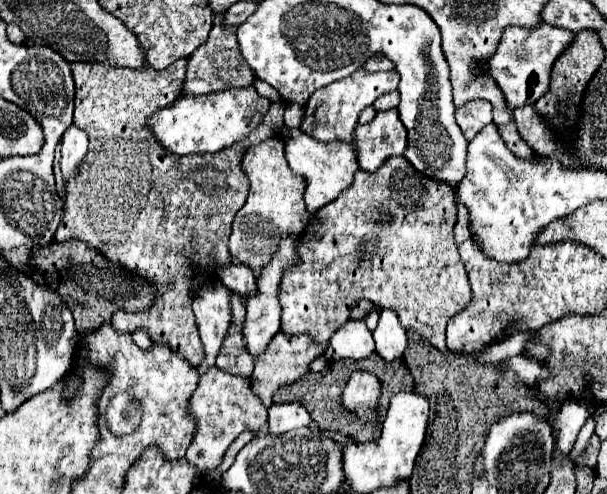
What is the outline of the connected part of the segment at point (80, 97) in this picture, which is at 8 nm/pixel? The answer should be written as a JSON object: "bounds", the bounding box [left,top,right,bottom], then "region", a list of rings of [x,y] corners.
{"bounds":[55,60,283,366],"region":[[[177,60],[171,68],[155,70],[151,66],[143,70],[131,68],[113,68],[109,64],[97,62],[75,62],[73,78],[75,78],[75,118],[73,122],[83,128],[89,136],[89,152],[79,164],[77,174],[71,176],[65,188],[65,214],[57,228],[55,242],[65,240],[83,240],[91,244],[111,262],[121,264],[123,268],[159,284],[159,296],[155,304],[147,312],[125,312],[119,310],[113,314],[111,324],[117,332],[133,332],[135,328],[143,328],[149,332],[153,342],[167,342],[173,350],[181,352],[193,366],[199,366],[203,360],[203,344],[199,340],[199,332],[195,328],[195,316],[191,312],[191,302],[197,290],[209,282],[215,282],[215,264],[229,264],[231,254],[227,252],[227,240],[231,234],[231,222],[237,210],[245,204],[249,184],[247,176],[241,170],[243,150],[259,144],[271,136],[277,136],[283,126],[283,100],[271,104],[265,120],[239,144],[225,148],[215,154],[195,154],[177,158],[175,154],[167,154],[167,150],[155,140],[147,116],[157,112],[159,108],[167,108],[173,100],[179,98],[185,82],[187,64],[185,60]]]}

